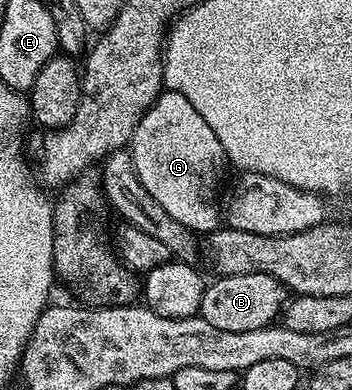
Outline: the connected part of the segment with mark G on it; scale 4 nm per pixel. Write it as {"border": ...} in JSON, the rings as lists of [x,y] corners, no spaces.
{"border":[[[165,89],[156,97],[156,103],[146,111],[142,120],[138,120],[138,128],[134,132],[130,143],[134,168],[138,172],[138,180],[142,180],[142,188],[178,220],[178,224],[185,226],[193,232],[211,232],[222,222],[222,194],[220,198],[220,181],[224,178],[224,166],[226,167],[226,155],[218,136],[198,116],[198,108],[182,96],[182,92]]]}

